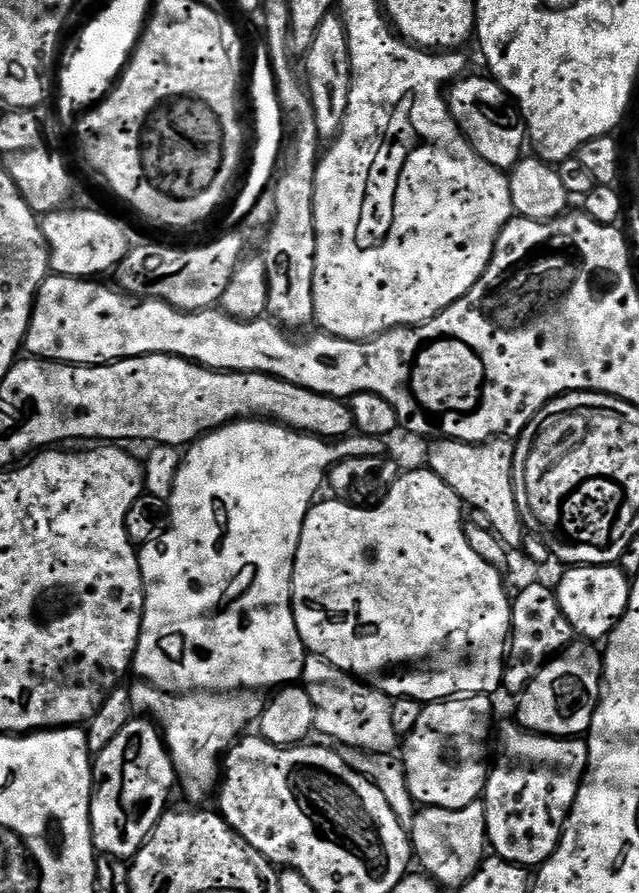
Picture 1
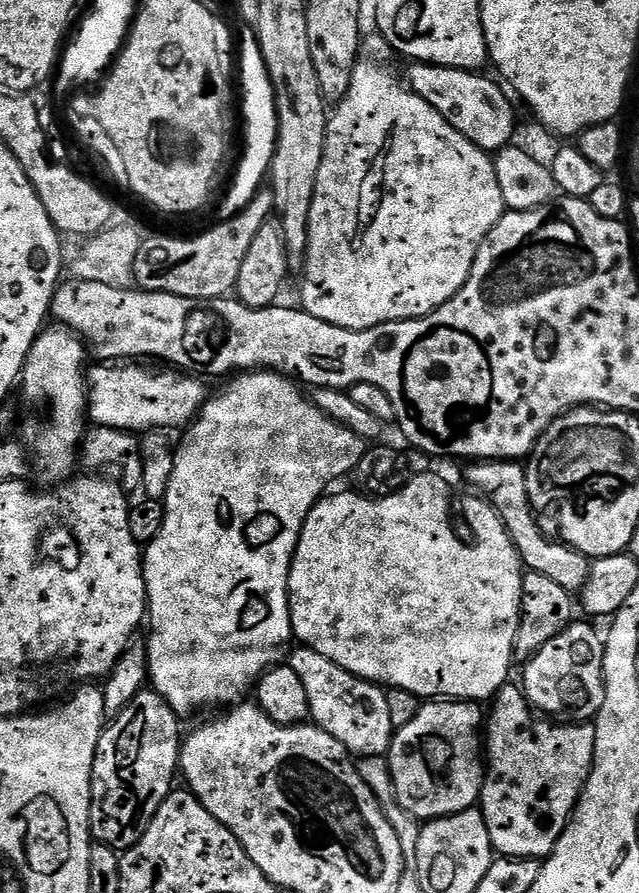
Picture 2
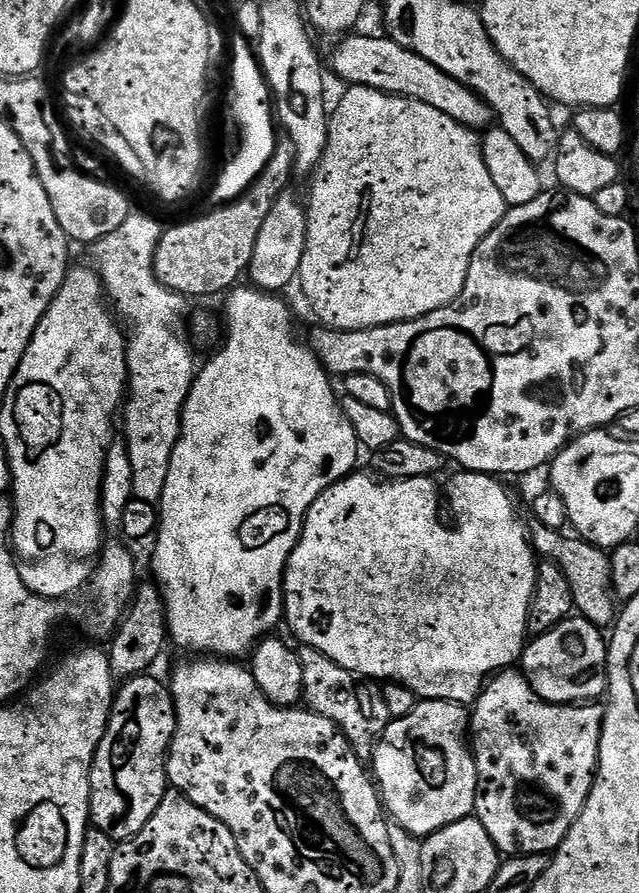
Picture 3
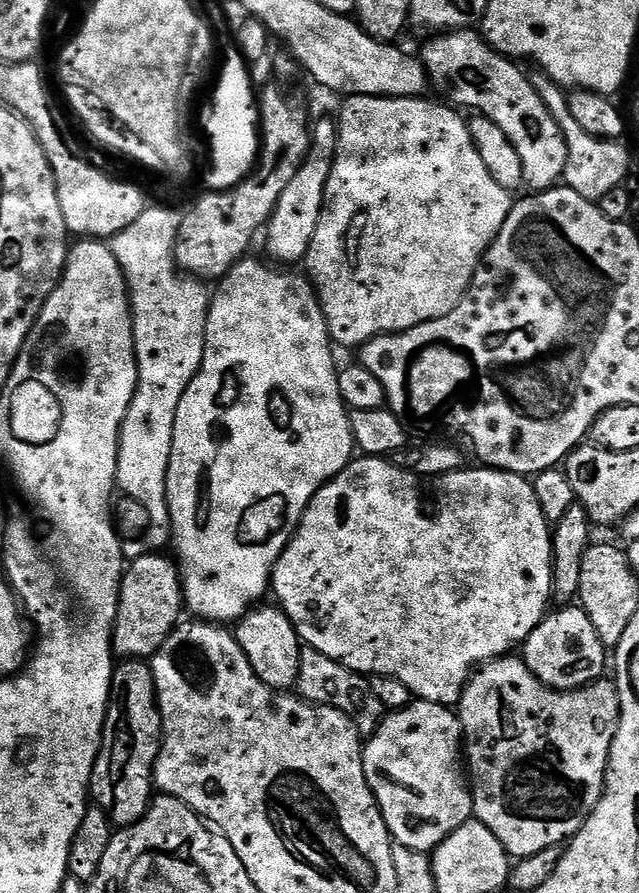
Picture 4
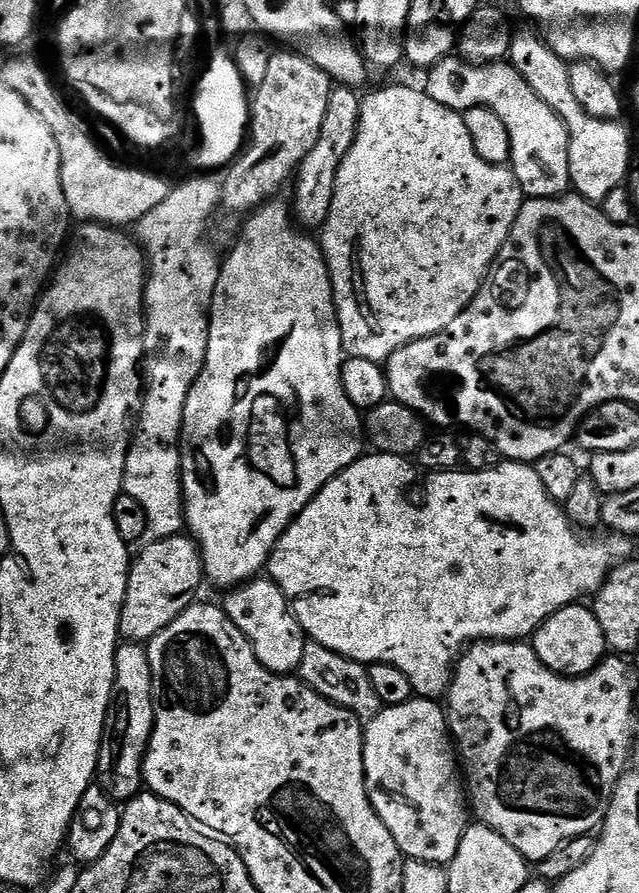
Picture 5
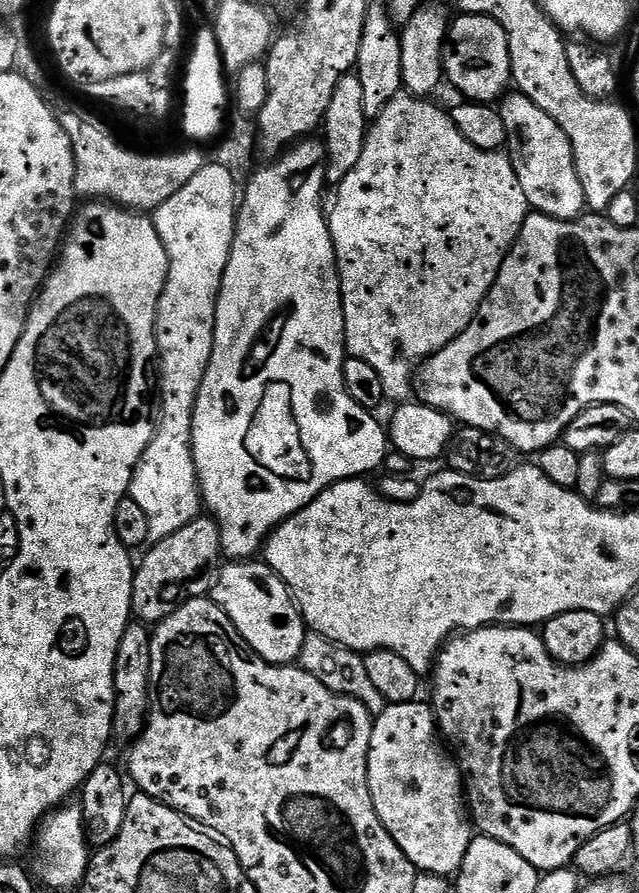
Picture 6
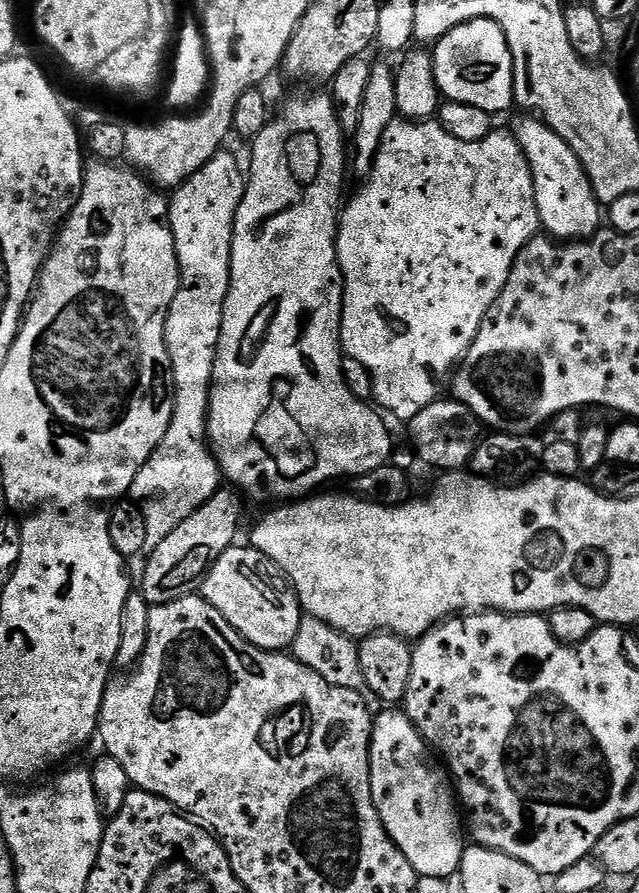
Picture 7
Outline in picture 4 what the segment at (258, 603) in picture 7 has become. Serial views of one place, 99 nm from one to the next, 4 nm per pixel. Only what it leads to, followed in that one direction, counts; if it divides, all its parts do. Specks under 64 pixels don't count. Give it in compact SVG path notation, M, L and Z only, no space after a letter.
M253 607L252 611L235 625L234 635L242 646L250 666L254 666L254 674L258 674L258 678L262 678L262 682L266 682L266 686L270 689L288 690L295 685L300 673L302 641L283 608L264 607Z

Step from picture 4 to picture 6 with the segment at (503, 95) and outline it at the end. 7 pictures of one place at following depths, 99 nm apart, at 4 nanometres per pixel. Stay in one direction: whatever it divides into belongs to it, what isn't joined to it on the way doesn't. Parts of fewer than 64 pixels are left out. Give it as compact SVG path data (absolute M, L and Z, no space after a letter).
M518 90L509 91L499 101L498 107L502 122L506 122L506 148L512 157L514 174L518 174L518 186L522 186L522 194L526 194L529 209L559 220L576 220L585 215L582 182L578 178L570 138L562 134L562 126L558 126L546 110L534 106L534 102Z

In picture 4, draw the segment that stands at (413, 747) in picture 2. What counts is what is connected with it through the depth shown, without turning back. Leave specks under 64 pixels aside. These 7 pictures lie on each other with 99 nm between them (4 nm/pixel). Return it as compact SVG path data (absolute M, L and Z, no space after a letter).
M416 700L401 712L385 715L376 733L364 744L364 773L393 841L410 850L431 853L458 826L473 819L472 789L462 759L460 717L451 707Z

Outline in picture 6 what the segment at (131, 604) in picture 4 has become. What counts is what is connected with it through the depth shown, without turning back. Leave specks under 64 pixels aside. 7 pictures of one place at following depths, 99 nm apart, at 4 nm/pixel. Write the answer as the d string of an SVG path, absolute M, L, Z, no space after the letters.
M201 514L170 538L151 545L144 554L144 561L135 565L132 577L132 615L137 621L155 626L186 602L209 595L222 564L220 526Z

